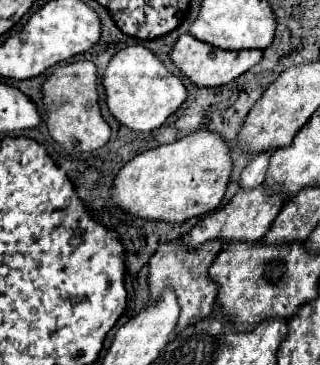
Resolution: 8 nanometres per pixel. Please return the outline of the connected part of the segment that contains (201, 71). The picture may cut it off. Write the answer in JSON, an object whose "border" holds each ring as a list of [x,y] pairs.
{"border":[[[183,34],[179,36],[179,40],[175,42],[173,50],[171,50],[171,60],[179,66],[179,70],[183,74],[187,74],[195,86],[207,86],[207,88],[215,88],[215,86],[223,86],[235,78],[239,78],[241,74],[245,74],[249,68],[253,68],[259,60],[263,58],[261,50],[221,50],[215,48],[211,44],[205,44],[197,38],[193,38],[191,34]]]}

